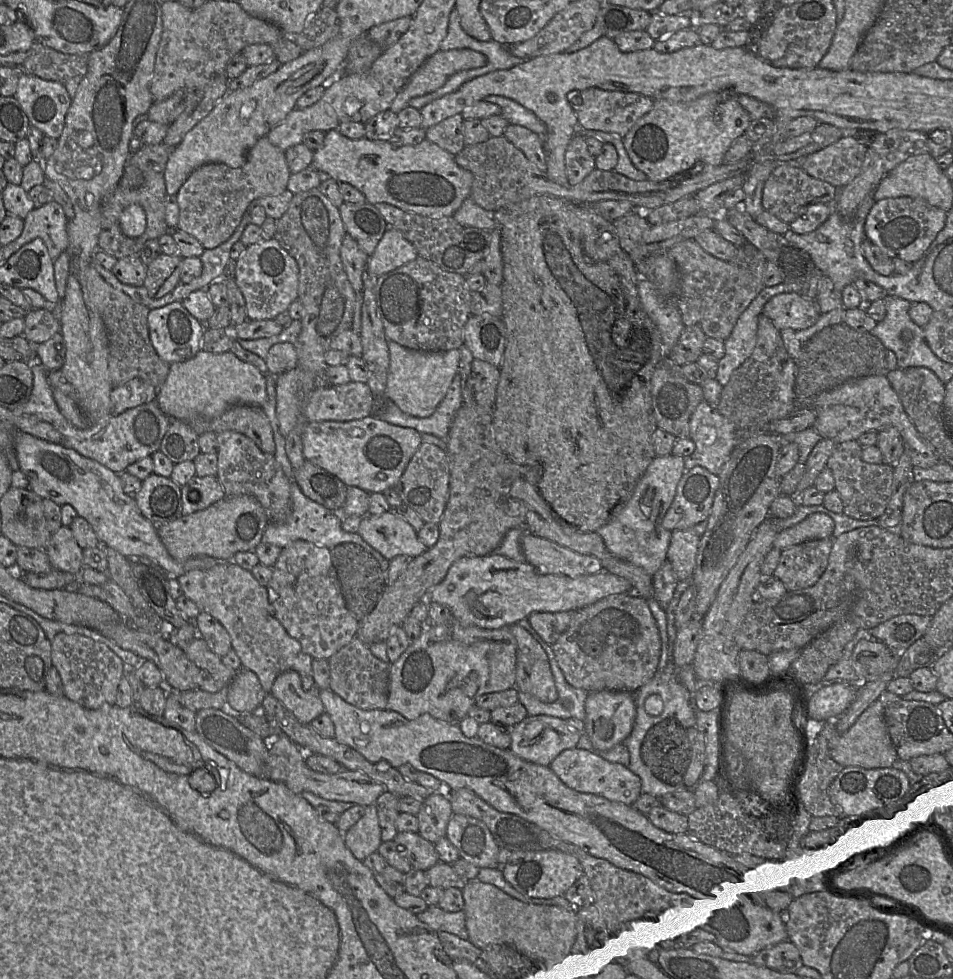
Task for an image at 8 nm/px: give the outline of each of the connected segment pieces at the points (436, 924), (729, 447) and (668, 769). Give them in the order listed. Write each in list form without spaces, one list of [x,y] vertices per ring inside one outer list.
[[[436,906],[429,907],[426,911],[417,914],[417,918],[436,932],[446,932],[462,940],[468,940],[464,912],[448,913]]]
[[[704,399],[698,404],[690,418],[690,439],[695,443],[696,449],[691,456],[684,458],[685,469],[691,470],[700,466],[718,477],[731,452],[739,442],[735,425],[722,416],[716,407],[711,406]]]
[[[673,717],[651,728],[641,746],[641,758],[662,783],[694,792],[706,765],[705,736],[697,726],[684,727]]]

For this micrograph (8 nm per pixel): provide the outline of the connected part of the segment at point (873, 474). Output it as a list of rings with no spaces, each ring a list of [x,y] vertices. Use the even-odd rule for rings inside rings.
[[[857,441],[836,443],[827,462],[835,479],[835,491],[843,502],[843,514],[856,520],[877,520],[887,507],[892,493],[893,467],[884,463],[869,464],[861,459],[861,446]]]

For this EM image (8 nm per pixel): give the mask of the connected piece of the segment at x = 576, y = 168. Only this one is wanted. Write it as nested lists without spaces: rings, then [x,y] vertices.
[[[575,134],[565,151],[566,174],[570,185],[581,183],[596,169],[595,157],[587,148],[585,138]]]

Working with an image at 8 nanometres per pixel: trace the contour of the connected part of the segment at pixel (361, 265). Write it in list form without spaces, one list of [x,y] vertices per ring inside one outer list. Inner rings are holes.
[[[345,234],[340,247],[340,258],[355,292],[361,292],[363,289],[363,273],[368,272],[369,255],[359,247],[355,239]]]

